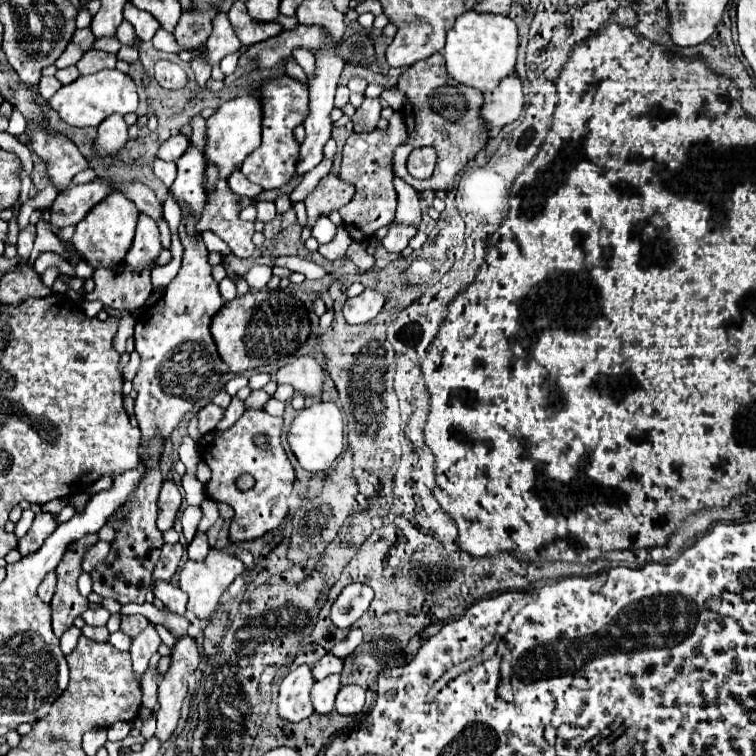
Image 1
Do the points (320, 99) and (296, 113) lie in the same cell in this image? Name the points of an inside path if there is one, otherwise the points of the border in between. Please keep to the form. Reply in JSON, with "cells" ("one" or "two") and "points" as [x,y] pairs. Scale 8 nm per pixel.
{"cells":"two","points":[[303,124],[305,122],[305,119],[307,119],[307,117],[309,116],[310,111],[310,99],[307,85]]}

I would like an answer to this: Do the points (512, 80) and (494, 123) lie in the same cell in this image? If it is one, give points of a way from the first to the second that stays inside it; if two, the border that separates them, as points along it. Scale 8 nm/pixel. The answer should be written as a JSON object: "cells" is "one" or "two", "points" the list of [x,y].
{"cells":"one","points":[[505,103]]}

